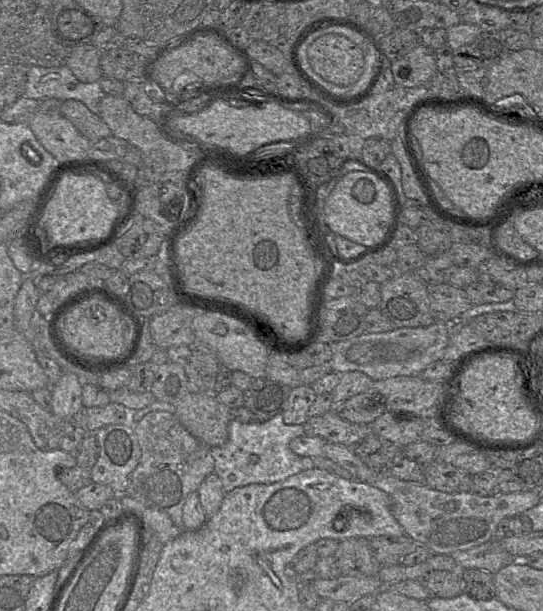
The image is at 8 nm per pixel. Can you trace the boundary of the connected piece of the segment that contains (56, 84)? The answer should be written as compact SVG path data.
M65 65L58 68L28 67L24 95L42 101L56 98L60 101L78 100L99 115L99 102L106 94L100 82L83 83Z

